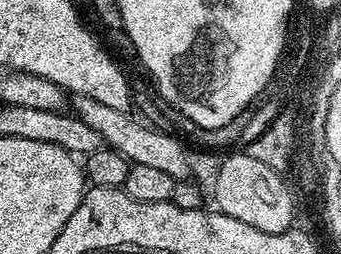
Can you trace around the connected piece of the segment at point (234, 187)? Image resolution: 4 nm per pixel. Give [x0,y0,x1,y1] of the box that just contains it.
[214,152,295,232]

